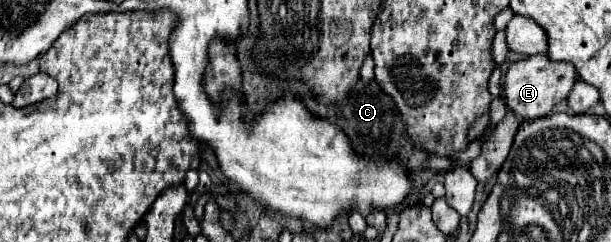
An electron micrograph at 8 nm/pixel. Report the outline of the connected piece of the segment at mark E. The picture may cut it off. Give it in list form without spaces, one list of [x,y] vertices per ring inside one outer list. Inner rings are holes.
[[[532,55],[510,65],[504,77],[504,103],[514,111],[522,121],[546,117],[556,103],[564,101],[570,93],[570,87],[578,81],[576,71],[570,63],[550,61],[546,55]]]

